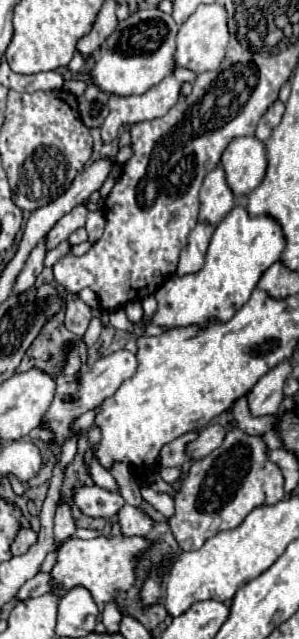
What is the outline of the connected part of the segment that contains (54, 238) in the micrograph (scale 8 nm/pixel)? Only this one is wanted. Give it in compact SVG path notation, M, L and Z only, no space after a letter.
M77 205L73 211L69 211L67 215L63 215L63 217L55 223L55 227L49 231L49 235L45 237L45 247L47 247L47 251L55 249L61 241L67 241L67 237L69 237L73 231L77 231L79 227L83 227L87 213L89 213L89 211L85 209L85 205Z

